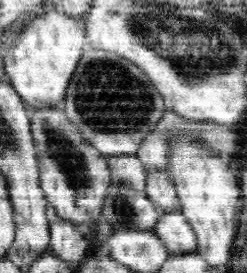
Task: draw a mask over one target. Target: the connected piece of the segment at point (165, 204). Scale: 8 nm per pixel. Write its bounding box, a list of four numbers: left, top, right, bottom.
[144,171,182,213]

